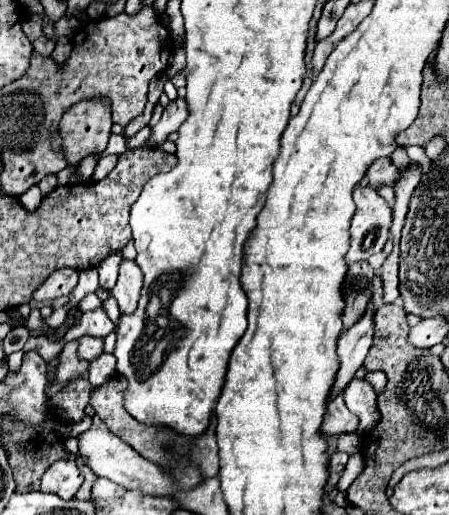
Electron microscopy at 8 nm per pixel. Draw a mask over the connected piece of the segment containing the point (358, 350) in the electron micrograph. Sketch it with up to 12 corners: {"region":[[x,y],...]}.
{"region":[[374,308],[338,338],[340,368],[328,402],[352,382],[372,346]]}

